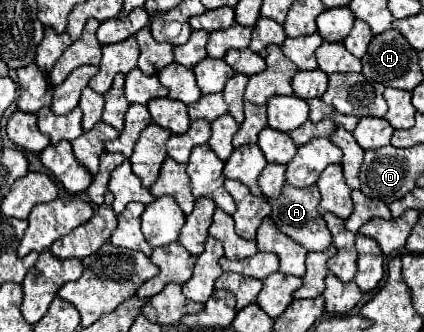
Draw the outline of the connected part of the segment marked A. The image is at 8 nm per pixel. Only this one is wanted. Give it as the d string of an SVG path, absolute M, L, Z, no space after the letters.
M290 184L284 186L282 194L278 198L266 198L268 204L272 206L270 218L276 224L280 232L296 240L300 246L304 246L308 252L322 252L332 244L330 230L326 228L324 218L318 214L318 204L320 204L320 192L316 186L312 188L294 188Z

